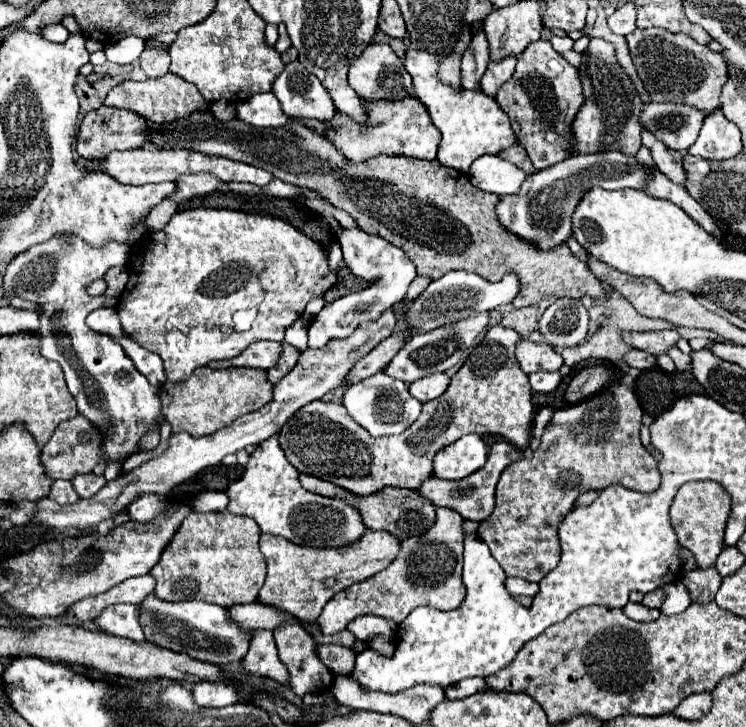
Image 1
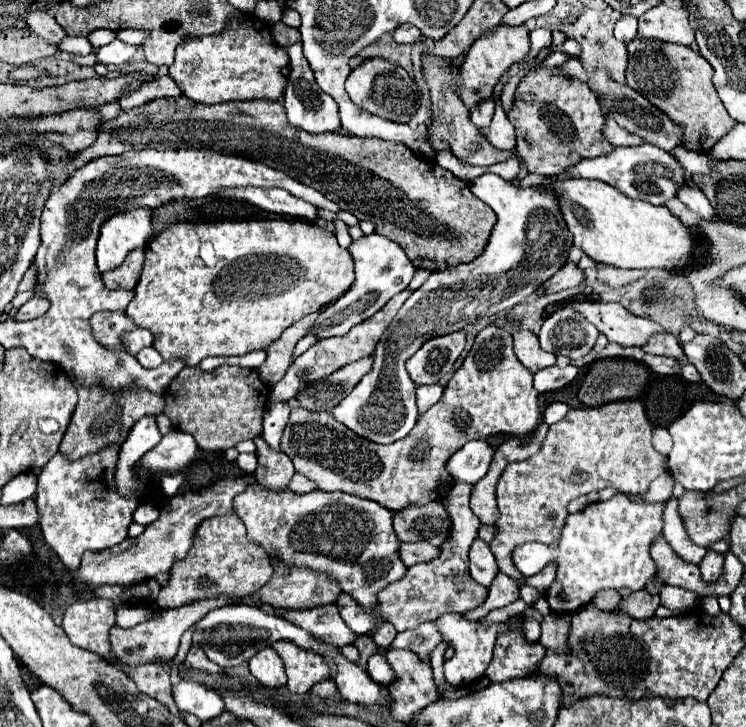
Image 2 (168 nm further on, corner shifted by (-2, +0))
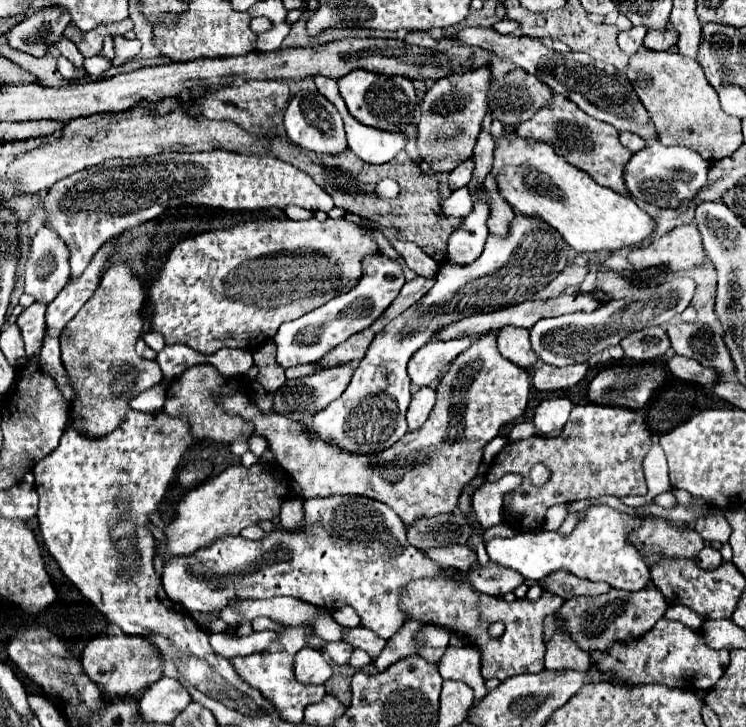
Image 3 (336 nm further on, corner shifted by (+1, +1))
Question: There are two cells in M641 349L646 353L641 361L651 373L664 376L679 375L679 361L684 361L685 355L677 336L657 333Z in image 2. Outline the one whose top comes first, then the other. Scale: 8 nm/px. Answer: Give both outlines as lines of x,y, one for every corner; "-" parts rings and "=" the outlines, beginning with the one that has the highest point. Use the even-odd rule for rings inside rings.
657,333
641,347
645,353
659,356
669,356
674,360
684,361
685,355
677,336
668,333
=
646,353
641,361
649,368
651,373
664,376
679,375
679,360
674,360
674,358
669,358
669,356

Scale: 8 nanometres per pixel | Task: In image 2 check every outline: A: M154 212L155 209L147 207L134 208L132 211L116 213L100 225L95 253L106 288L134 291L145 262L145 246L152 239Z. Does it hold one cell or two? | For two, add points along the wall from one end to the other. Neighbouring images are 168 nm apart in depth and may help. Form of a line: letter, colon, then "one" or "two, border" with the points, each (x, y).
A: two, border (144, 249), (133, 249), (119, 264), (102, 274)

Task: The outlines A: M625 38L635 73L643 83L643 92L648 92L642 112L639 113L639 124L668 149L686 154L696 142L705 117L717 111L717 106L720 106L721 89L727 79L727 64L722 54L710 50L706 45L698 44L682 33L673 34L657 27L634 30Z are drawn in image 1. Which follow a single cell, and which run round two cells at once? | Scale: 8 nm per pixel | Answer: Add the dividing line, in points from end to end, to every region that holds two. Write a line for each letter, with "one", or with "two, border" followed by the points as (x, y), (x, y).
A: two, border (647, 100), (684, 103), (696, 107), (705, 116)

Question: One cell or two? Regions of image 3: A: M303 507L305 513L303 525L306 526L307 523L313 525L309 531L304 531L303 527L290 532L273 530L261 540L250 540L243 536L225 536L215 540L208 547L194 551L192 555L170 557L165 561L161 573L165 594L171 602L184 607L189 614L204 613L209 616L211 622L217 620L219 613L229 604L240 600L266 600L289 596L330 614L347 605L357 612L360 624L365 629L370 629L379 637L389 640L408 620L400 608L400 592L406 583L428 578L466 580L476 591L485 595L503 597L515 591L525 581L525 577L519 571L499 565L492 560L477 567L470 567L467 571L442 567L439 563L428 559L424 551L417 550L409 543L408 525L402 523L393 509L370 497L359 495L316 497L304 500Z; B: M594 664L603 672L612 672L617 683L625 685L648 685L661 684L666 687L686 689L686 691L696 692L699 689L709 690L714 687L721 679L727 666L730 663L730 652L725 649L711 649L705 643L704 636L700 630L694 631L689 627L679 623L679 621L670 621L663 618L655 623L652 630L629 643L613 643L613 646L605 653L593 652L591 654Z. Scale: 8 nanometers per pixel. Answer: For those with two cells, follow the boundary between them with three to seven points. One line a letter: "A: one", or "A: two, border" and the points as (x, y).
A: one
B: one

